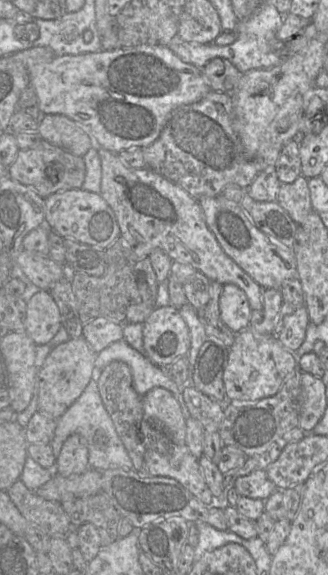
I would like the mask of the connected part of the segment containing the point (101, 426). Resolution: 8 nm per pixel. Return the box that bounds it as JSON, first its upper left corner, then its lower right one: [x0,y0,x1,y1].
[49,375,134,471]

